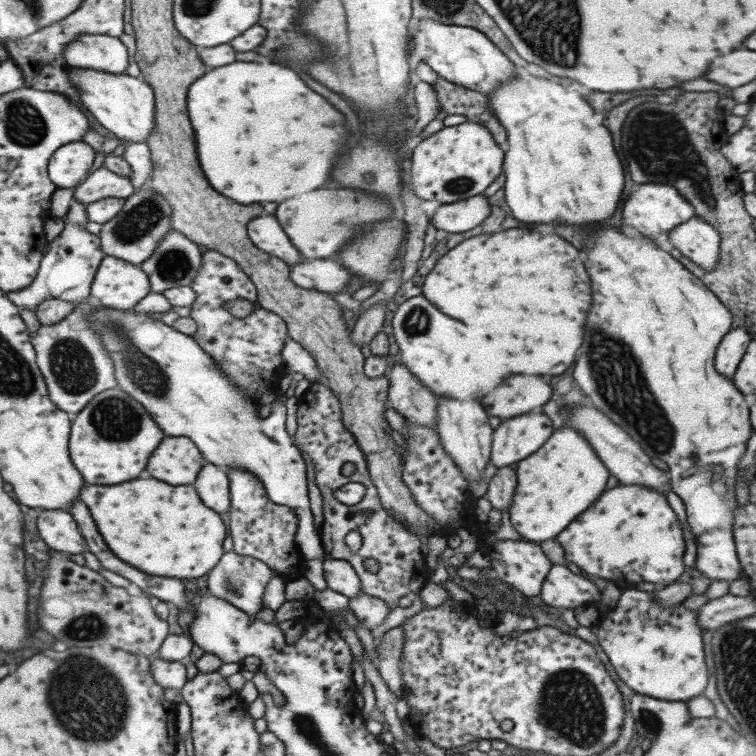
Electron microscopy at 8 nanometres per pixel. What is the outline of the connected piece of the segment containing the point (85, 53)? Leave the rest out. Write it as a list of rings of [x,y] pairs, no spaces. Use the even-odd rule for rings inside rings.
[[[80,34],[64,52],[71,68],[91,69],[114,75],[127,74],[128,48],[106,34]]]

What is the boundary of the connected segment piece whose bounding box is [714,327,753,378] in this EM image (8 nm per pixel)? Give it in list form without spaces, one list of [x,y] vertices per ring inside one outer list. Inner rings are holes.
[[[734,327],[722,338],[715,354],[715,367],[718,373],[733,378],[741,358],[748,349],[753,337],[742,327]]]

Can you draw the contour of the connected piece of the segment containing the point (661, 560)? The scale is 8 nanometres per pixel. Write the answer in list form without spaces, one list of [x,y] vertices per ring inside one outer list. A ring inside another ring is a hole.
[[[618,484],[606,490],[586,512],[582,512],[580,518],[576,518],[576,522],[572,522],[572,526],[562,530],[557,539],[565,551],[566,563],[574,562],[583,572],[612,581],[621,590],[635,588],[639,582],[653,582],[663,588],[676,582],[686,570],[682,559],[686,552],[686,540],[676,513],[668,505],[664,494],[640,484]]]

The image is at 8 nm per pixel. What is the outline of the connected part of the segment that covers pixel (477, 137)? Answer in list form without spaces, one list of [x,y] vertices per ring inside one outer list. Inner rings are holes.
[[[465,121],[457,126],[445,126],[428,136],[412,152],[410,178],[418,198],[438,200],[442,204],[466,200],[483,194],[503,172],[505,152],[494,140],[488,127]]]

